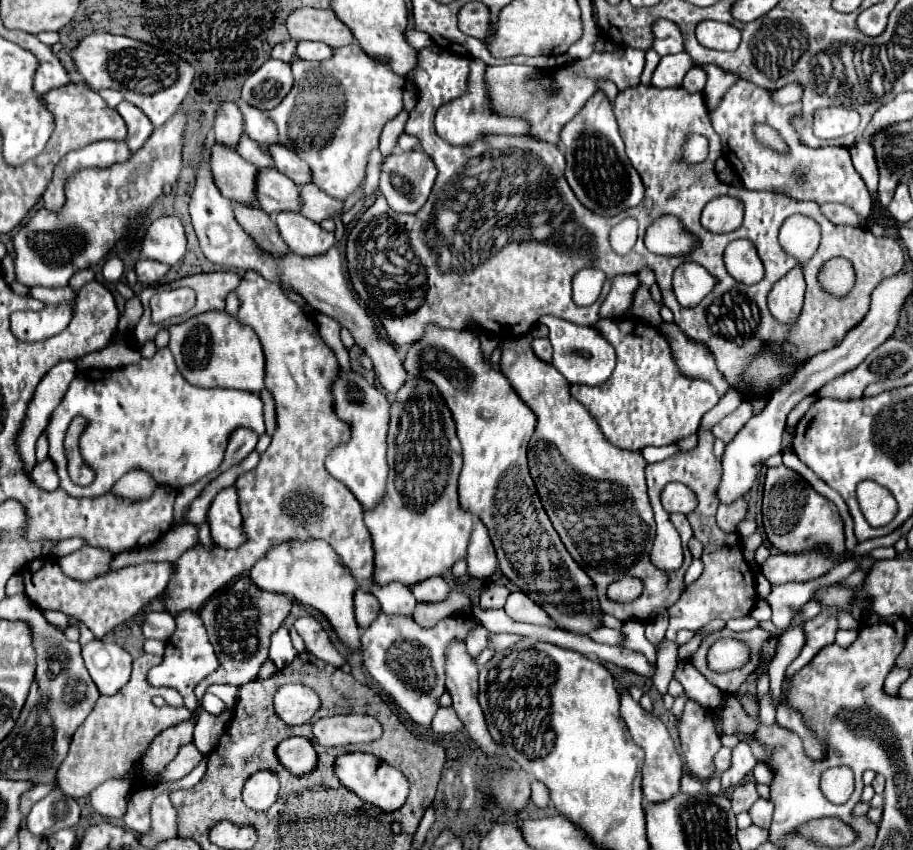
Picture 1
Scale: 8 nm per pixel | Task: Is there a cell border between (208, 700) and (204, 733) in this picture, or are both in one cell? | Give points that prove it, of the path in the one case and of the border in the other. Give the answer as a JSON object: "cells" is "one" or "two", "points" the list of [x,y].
{"cells":"two","points":[[202,710],[207,711],[207,713],[211,713],[211,715],[217,716],[218,714],[220,714],[220,712],[225,712],[228,708]]}

